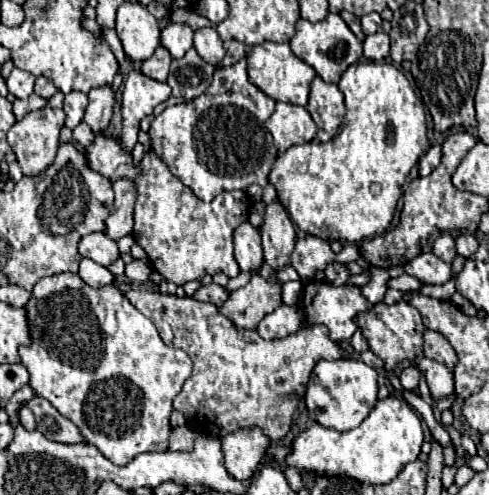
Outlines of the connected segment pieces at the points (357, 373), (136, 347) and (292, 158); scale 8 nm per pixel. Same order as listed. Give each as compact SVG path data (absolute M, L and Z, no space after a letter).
M343 358L343 360L321 360L311 372L311 378L307 382L307 392L305 392L305 406L309 420L333 428L337 432L347 432L355 426L359 426L373 406L377 404L377 372L375 368L353 360L353 358Z
M59 272L59 274L53 274L53 276L47 276L47 278L41 278L33 292L31 292L31 298L29 302L25 304L25 312L27 312L27 324L29 324L29 338L31 338L31 344L27 346L21 346L19 348L19 356L21 356L21 364L27 368L29 372L29 386L33 388L33 392L37 396L43 396L47 398L57 410L61 416L69 418L81 432L81 436L85 438L87 444L93 444L99 448L99 452L111 460L113 464L117 466L125 466L127 462L131 462L137 454L143 454L143 452L165 452L169 450L169 434L171 434L171 424L169 424L169 416L171 416L171 410L173 410L173 398L181 392L183 388L183 382L191 376L191 370L193 370L193 364L191 364L191 358L187 356L187 352L179 350L179 348L173 348L173 346L167 346L157 328L153 326L153 322L149 318L145 318L125 296L125 292L121 292L115 284L107 284L107 286L101 286L101 288L91 288L87 286L77 274L71 274L71 272Z
M359 62L349 66L339 80L339 90L345 94L347 106L339 134L329 142L291 146L275 160L269 182L277 188L279 202L285 206L299 230L319 236L327 242L361 242L363 238L383 234L391 226L397 202L403 194L403 184L419 156L429 150L427 118L425 108L415 96L411 83L403 71L399 71L392 63Z

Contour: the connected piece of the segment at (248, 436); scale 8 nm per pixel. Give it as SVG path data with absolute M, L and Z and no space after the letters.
M239 428L221 436L221 450L225 454L225 468L235 478L251 478L257 464L263 460L271 440L261 428Z

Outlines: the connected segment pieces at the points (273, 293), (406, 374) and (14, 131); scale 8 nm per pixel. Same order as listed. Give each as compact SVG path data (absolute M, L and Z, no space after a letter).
M251 274L247 286L233 290L219 306L219 312L239 330L255 330L265 314L271 314L281 306L279 294L279 282L267 282L259 274Z
M409 366L409 368L405 368L405 370L401 372L399 380L401 380L401 386L403 386L405 390L417 390L417 384L419 384L419 370L417 370L415 366Z
M41 108L35 112L29 112L23 120L15 122L11 130L7 132L7 140L17 154L17 162L25 176L39 176L53 160L59 148L59 132L65 124L65 112L55 108Z

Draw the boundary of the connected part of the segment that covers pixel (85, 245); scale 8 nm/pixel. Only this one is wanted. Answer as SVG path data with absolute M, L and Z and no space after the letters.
M93 232L79 240L79 254L101 266L109 266L119 258L119 248L105 232Z

